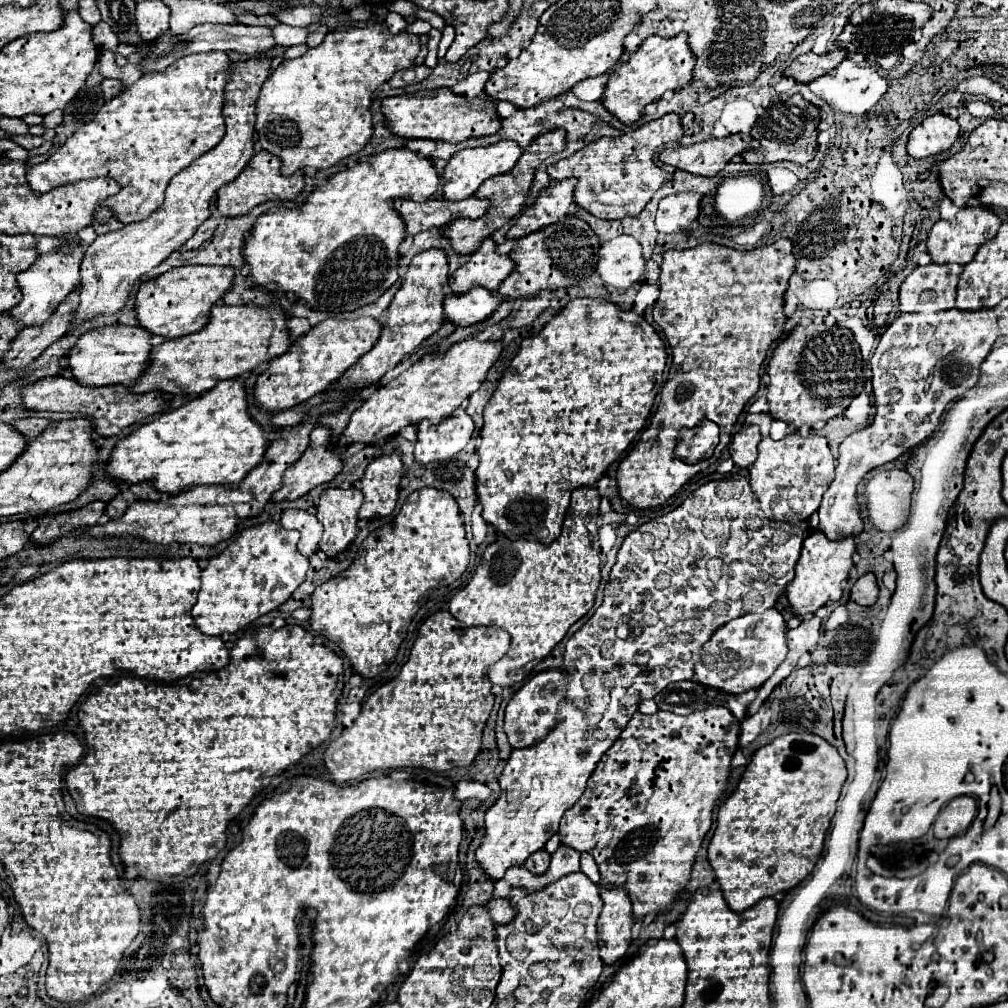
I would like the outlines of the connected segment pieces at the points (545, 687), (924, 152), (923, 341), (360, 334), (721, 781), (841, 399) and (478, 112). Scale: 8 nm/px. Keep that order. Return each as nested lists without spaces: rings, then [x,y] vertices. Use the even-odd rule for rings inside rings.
[[[557,668],[543,670],[521,686],[521,690],[509,700],[505,708],[505,734],[509,738],[511,748],[527,748],[537,740],[545,738],[545,734],[553,728],[557,720],[559,700],[565,698],[565,686],[567,686],[567,678],[563,670],[557,670]]]
[[[933,114],[925,118],[915,130],[909,134],[907,154],[913,158],[927,158],[939,154],[953,146],[959,136],[957,120],[945,114]]]
[[[951,308],[911,314],[899,310],[871,358],[877,414],[867,428],[851,434],[839,446],[835,480],[823,494],[817,510],[821,520],[817,526],[819,532],[829,540],[855,538],[863,532],[861,508],[857,504],[857,484],[861,478],[869,470],[893,462],[905,450],[921,444],[937,428],[945,406],[977,386],[979,366],[987,358],[997,336],[999,326],[993,310],[963,312]]]
[[[331,318],[315,324],[307,334],[293,340],[293,344],[289,346],[291,350],[273,358],[269,362],[269,368],[259,374],[253,390],[255,404],[265,412],[281,412],[307,402],[311,396],[321,394],[331,384],[335,384],[349,366],[353,366],[363,354],[367,354],[379,340],[379,334],[381,324],[373,318]]]
[[[709,706],[705,710],[699,710],[699,712],[693,712],[693,714],[687,714],[687,716],[677,716],[673,712],[661,712],[661,710],[657,710],[655,714],[635,712],[633,718],[629,720],[629,724],[625,726],[625,730],[619,734],[617,742],[613,742],[613,746],[603,754],[601,762],[597,764],[597,770],[593,772],[593,778],[589,778],[589,782],[587,782],[587,790],[581,796],[581,800],[571,810],[565,812],[565,816],[561,820],[561,826],[559,826],[561,844],[565,844],[573,850],[579,850],[579,852],[589,852],[595,858],[595,862],[599,866],[599,872],[601,872],[599,886],[609,886],[609,888],[619,886],[619,888],[629,890],[629,898],[633,902],[633,914],[635,914],[637,920],[641,920],[649,914],[659,914],[659,912],[667,910],[673,904],[675,896],[689,882],[689,874],[691,874],[695,854],[697,854],[705,834],[709,832],[709,828],[713,824],[711,814],[713,814],[715,800],[721,796],[721,792],[727,786],[731,758],[737,750],[737,742],[739,742],[739,720],[725,706]]]
[[[807,324],[795,326],[793,332],[779,342],[767,366],[771,378],[767,388],[767,402],[771,416],[783,420],[793,428],[803,424],[813,426],[815,422],[827,422],[847,410],[851,400],[859,396],[865,386],[863,356],[853,338],[853,332],[841,326]]]
[[[441,88],[433,92],[431,98],[417,98],[417,96],[391,96],[381,102],[381,112],[385,116],[385,124],[391,134],[411,140],[411,138],[427,138],[435,142],[463,142],[469,138],[481,138],[487,134],[495,134],[501,126],[497,118],[493,100],[483,98],[465,98],[453,94],[449,88]]]

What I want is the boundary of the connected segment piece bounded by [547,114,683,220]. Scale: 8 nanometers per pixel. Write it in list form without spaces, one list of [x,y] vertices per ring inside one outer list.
[[[665,114],[663,118],[651,120],[629,134],[617,138],[601,138],[597,142],[591,142],[589,146],[583,146],[573,156],[551,164],[547,168],[547,174],[551,176],[551,180],[565,180],[571,176],[577,178],[573,194],[575,204],[595,218],[621,220],[625,216],[637,216],[647,206],[655,190],[659,190],[659,186],[669,180],[669,174],[653,162],[655,152],[667,142],[681,140],[681,136],[681,118],[677,114]]]

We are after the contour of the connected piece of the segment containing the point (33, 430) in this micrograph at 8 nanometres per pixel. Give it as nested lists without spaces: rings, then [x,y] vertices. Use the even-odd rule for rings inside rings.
[[[25,418],[25,420],[13,420],[11,426],[17,428],[19,434],[23,434],[27,440],[33,440],[35,436],[39,436],[45,426],[49,426],[51,422],[49,420],[43,420],[43,418]]]

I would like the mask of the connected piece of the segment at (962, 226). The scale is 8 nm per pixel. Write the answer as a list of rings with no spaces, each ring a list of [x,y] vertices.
[[[977,206],[977,208],[961,208],[957,212],[957,216],[955,216],[953,222],[939,220],[931,228],[929,238],[927,238],[927,252],[931,254],[933,262],[939,262],[939,264],[957,262],[957,264],[965,266],[975,256],[975,252],[979,250],[979,246],[985,244],[985,242],[989,242],[997,234],[999,226],[1001,226],[999,216],[993,214],[991,210],[983,208],[983,206]]]

